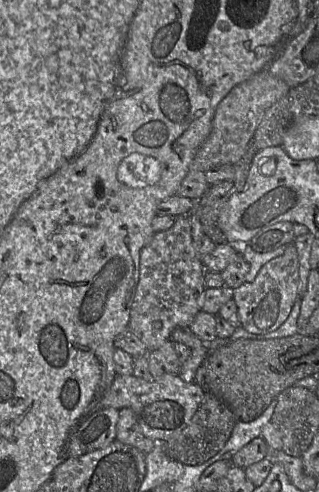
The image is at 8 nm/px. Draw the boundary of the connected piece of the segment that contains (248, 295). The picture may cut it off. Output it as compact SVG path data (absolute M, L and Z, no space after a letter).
M294 243L288 244L284 253L267 262L252 282L244 282L233 289L233 300L238 308L240 327L252 334L267 334L278 329L289 316L294 302L299 298L299 263Z

